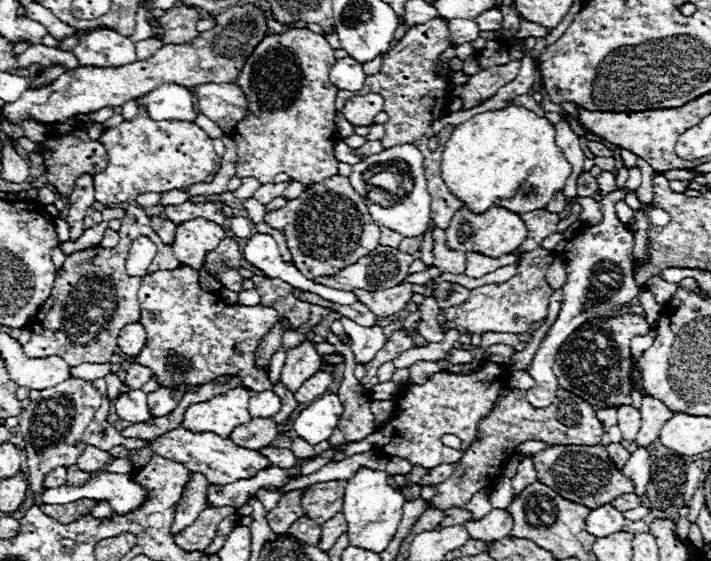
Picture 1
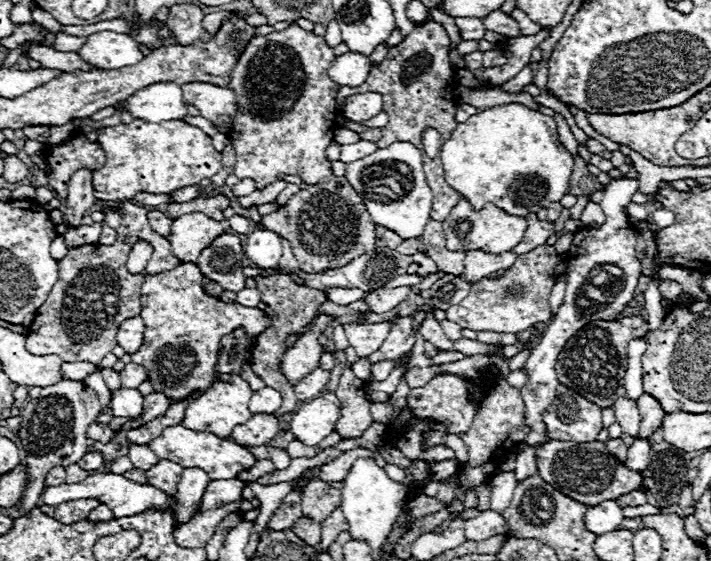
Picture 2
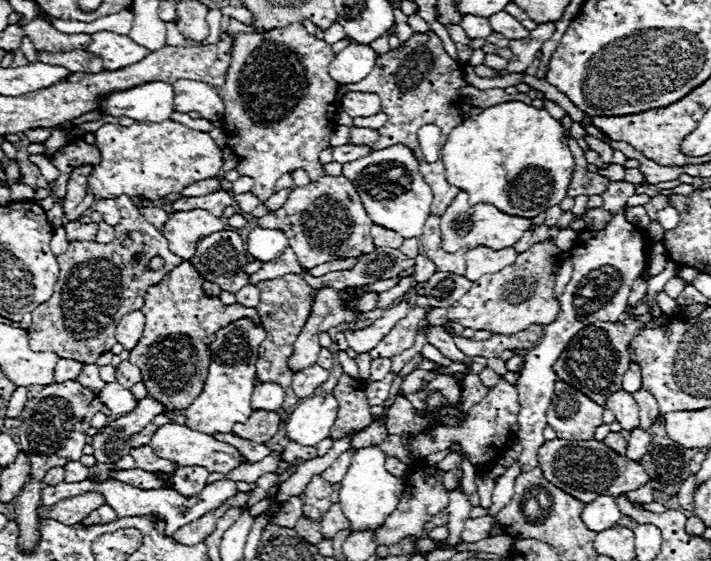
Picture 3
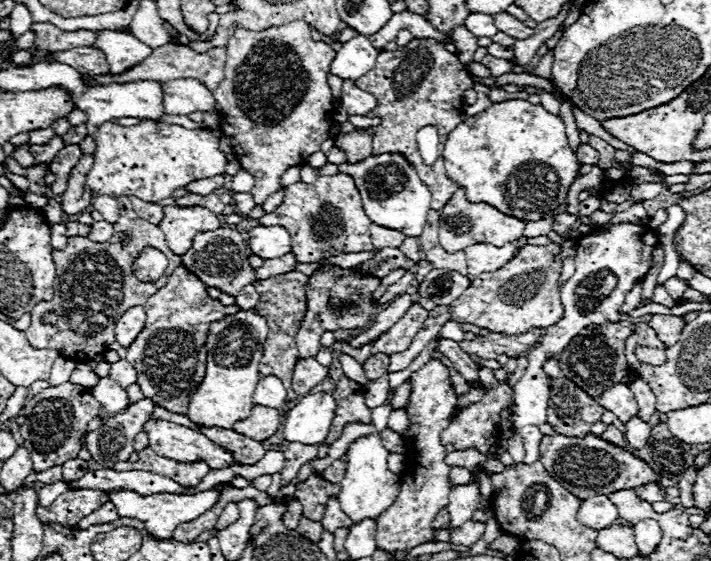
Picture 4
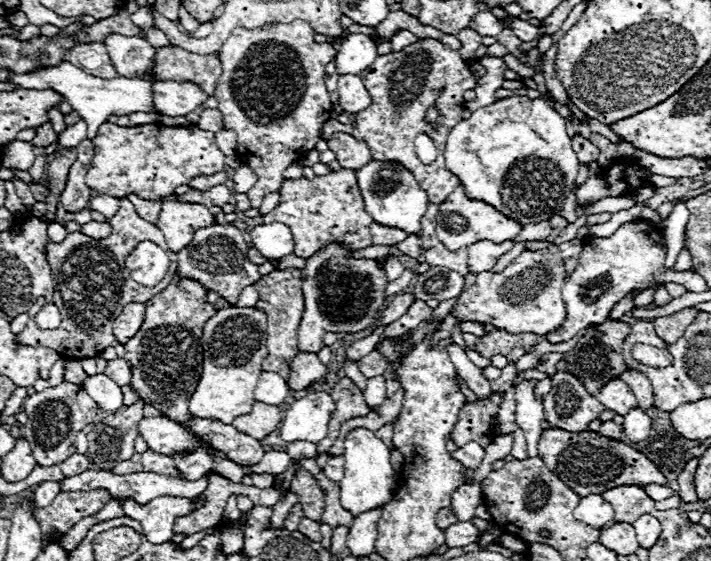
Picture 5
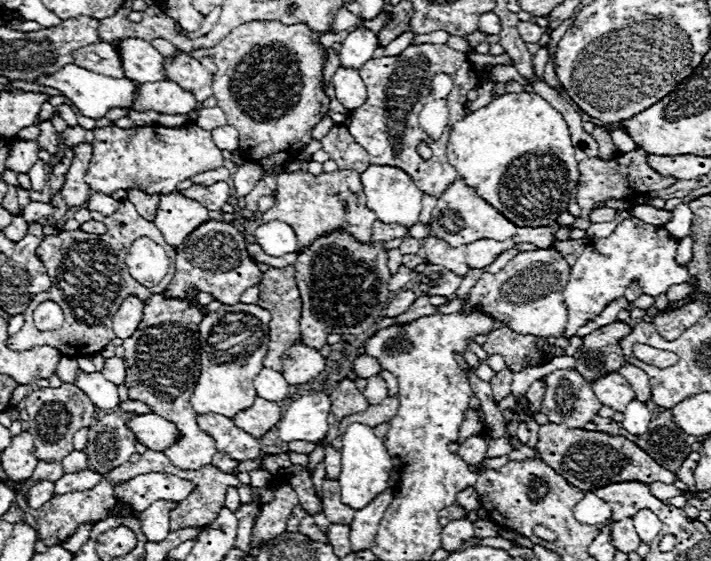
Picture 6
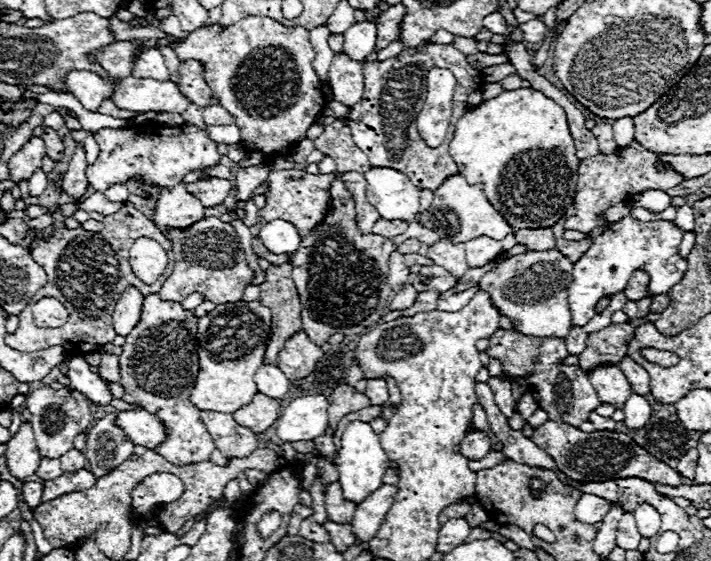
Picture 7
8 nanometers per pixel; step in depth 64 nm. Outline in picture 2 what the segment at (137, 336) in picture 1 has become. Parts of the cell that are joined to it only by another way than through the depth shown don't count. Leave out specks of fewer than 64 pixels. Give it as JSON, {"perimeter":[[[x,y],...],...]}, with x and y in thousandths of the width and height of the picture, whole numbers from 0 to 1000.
{"perimeter":[[[197,563],[183,567],[180,574],[169,578],[169,588],[163,595],[166,617],[174,620],[177,631],[188,631],[191,624],[197,624],[200,606],[203,606],[203,574]]]}

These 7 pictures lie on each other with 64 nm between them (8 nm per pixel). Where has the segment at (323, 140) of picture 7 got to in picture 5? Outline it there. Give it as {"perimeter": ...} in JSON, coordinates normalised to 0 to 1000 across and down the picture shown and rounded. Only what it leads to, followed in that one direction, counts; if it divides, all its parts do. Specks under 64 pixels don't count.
{"perimeter":[[[484,235],[467,239],[461,250],[461,264],[475,275],[475,289],[481,299],[501,303],[501,299],[506,299],[523,285],[520,264],[515,260],[515,253],[501,250],[498,242],[484,239]]]}

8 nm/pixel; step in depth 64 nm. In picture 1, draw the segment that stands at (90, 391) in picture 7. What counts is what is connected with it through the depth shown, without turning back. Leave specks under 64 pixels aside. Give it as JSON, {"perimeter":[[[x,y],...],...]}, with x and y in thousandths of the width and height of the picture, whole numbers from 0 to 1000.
{"perimeter":[[[183,695],[163,713],[163,738],[172,749],[183,749],[188,756],[197,752],[211,752],[217,749],[208,720],[205,720],[205,702],[200,695]]]}

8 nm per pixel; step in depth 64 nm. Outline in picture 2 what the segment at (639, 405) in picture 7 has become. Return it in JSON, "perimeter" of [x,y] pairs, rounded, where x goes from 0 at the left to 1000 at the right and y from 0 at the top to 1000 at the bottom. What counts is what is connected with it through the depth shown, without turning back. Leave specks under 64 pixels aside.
{"perimeter":[[[892,781],[889,795],[883,799],[883,813],[878,820],[878,831],[889,841],[906,841],[909,831],[914,824],[914,788],[911,784],[900,784],[900,781]]]}

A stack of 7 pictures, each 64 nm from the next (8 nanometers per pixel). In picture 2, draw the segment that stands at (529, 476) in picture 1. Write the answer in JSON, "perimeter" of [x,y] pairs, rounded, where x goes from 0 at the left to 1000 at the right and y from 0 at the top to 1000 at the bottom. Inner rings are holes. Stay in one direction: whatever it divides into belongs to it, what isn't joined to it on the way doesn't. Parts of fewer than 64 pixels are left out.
{"perimeter":[[[878,317],[878,321],[861,321],[855,339],[850,342],[850,353],[844,360],[852,396],[841,406],[821,406],[807,417],[805,439],[796,449],[799,478],[796,478],[796,528],[785,553],[785,560],[771,574],[768,588],[759,595],[754,617],[748,620],[748,631],[737,652],[737,663],[743,667],[743,684],[731,692],[737,720],[740,720],[740,752],[748,763],[743,781],[737,784],[743,799],[737,799],[726,813],[726,859],[740,856],[743,848],[754,845],[754,799],[748,799],[757,788],[768,788],[765,781],[765,756],[759,752],[759,738],[779,717],[782,688],[788,684],[782,674],[779,649],[785,642],[788,624],[827,574],[835,570],[855,570],[869,567],[872,556],[892,535],[892,517],[897,510],[897,496],[903,488],[900,463],[895,460],[895,414],[889,399],[883,396],[883,385],[875,378],[880,371],[880,360],[886,360],[889,346],[897,342],[897,317]],[[872,467],[872,478],[858,471]]]}

